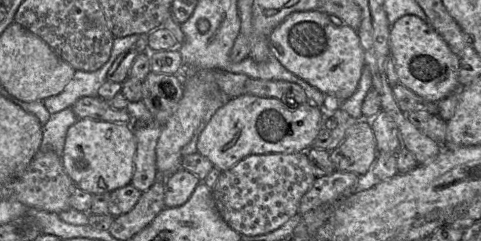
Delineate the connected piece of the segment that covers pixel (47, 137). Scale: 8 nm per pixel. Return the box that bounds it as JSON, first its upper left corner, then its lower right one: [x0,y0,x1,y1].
[38,108,77,157]

